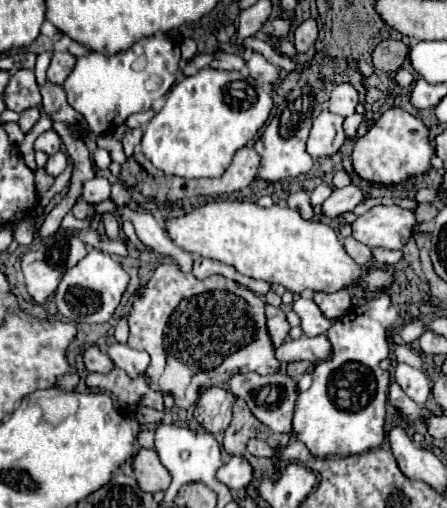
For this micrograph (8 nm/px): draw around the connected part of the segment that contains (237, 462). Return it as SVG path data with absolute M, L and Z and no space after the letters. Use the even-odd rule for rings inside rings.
M232 456L220 470L218 470L218 480L228 484L232 490L240 490L244 486L250 484L252 476L254 476L254 470L252 470L252 464L242 458L242 456Z

